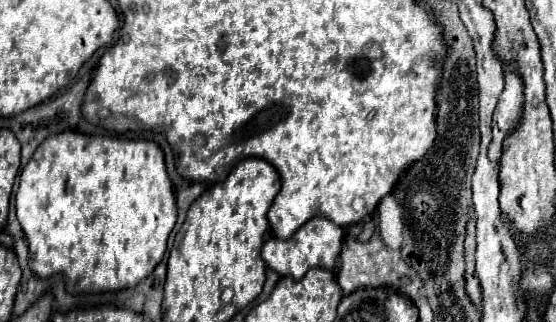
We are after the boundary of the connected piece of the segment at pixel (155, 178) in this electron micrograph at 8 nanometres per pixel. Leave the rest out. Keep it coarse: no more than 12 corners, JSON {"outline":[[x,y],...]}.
{"outline":[[62,131],[20,175],[38,277],[138,285],[176,197],[158,143]]}

